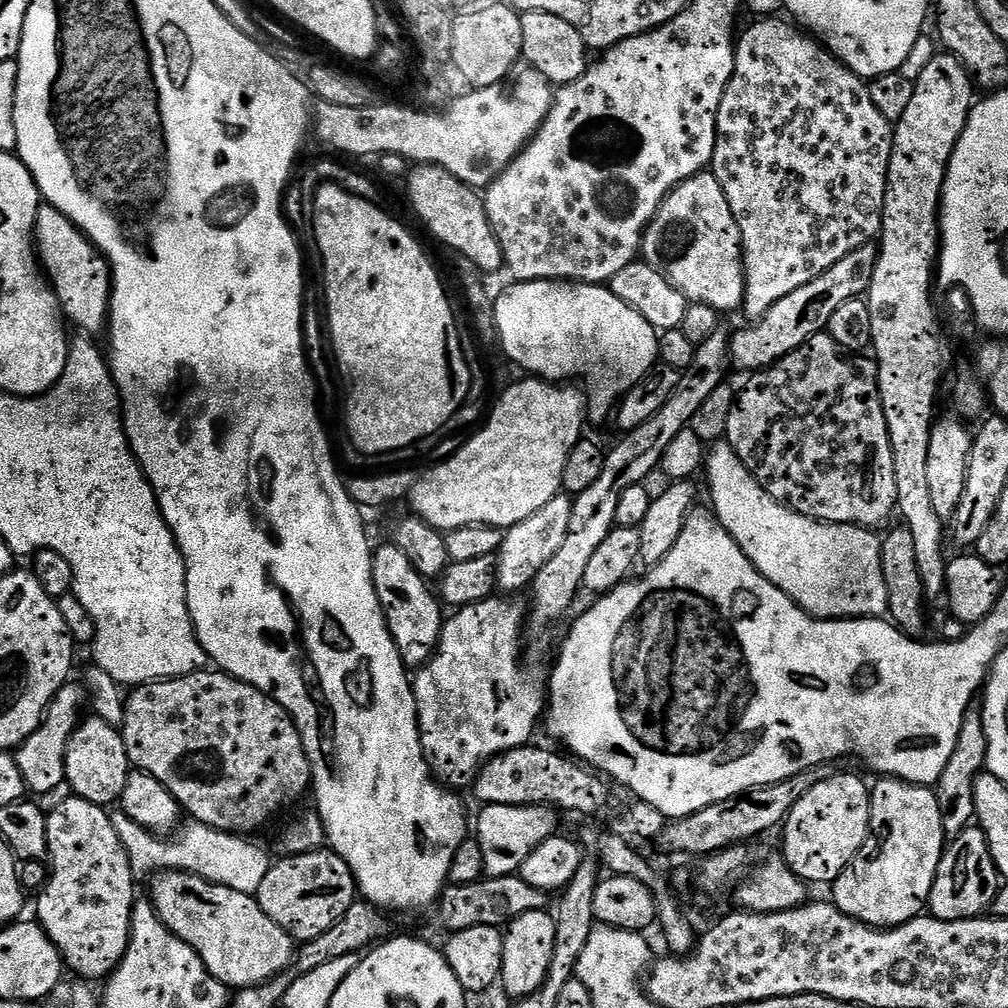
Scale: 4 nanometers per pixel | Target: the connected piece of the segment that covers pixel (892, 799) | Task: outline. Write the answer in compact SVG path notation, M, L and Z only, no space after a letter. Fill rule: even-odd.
M880 778L877 781L877 784L873 783L870 788L872 794L872 813L870 814L868 837L862 846L862 850L858 850L858 854L849 862L846 870L842 870L842 874L831 885L830 891L832 891L832 896L830 896L830 900L831 903L836 905L838 910L842 910L842 914L846 914L855 920L860 920L864 924L870 924L873 928L897 928L899 924L905 924L908 920L916 919L917 916L927 909L930 890L934 886L936 871L940 865L940 859L944 856L946 837L944 835L944 827L942 826L942 814L938 810L938 798L931 787L923 784L908 784L905 780L897 780L895 778Z

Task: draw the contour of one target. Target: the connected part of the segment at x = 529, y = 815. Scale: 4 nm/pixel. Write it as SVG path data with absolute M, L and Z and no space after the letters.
M489 804L479 809L480 817L474 820L474 838L478 846L482 846L482 862L484 863L484 876L511 876L519 873L522 862L534 854L534 850L546 838L557 835L556 816L557 809L546 804L523 804L521 808L511 808L505 804Z

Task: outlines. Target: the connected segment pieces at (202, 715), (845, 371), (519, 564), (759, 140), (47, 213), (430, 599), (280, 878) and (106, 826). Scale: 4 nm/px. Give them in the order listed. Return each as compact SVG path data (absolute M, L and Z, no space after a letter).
M205 670L189 676L177 676L175 680L157 680L150 684L133 687L126 696L122 735L129 765L133 769L150 774L158 782L162 782L162 786L166 786L166 790L170 790L170 794L180 803L181 809L187 815L188 812L192 815L189 817L195 823L217 828L219 832L252 834L248 832L258 831L271 816L276 816L283 808L298 803L307 792L309 795L312 788L312 767L304 749L304 740L296 729L291 714L276 701L275 696L267 696L265 692L258 690L253 684L242 682L238 678L228 676L219 670Z
M822 331L814 338L810 338L798 350L786 354L777 364L747 377L748 385L739 389L736 397L736 405L730 410L730 422L726 443L738 454L740 461L750 470L750 474L778 502L782 502L787 508L793 508L798 514L809 516L812 520L818 520L826 524L859 524L869 530L879 529L879 524L887 525L888 519L897 511L896 495L898 486L894 482L894 450L890 446L890 434L886 426L886 414L882 410L882 398L878 384L878 370L875 359L867 355L847 352L827 331Z
M557 494L550 498L550 502L546 502L546 506L530 514L530 518L505 531L496 561L496 583L501 593L520 594L523 588L525 591L538 574L538 570L542 570L542 566L546 566L546 562L550 562L550 558L558 554L562 541L566 539L566 530L570 530L572 502L571 495Z
M756 18L756 19L753 19L753 20L752 20L752 21L751 21L751 22L752 22L752 23L753 23L753 24L752 24L752 25L750 25L750 26L749 26L749 28L748 28L748 29L746 29L746 30L745 30L745 32L744 32L744 33L742 33L742 34L741 34L741 36L740 36L740 33L739 33L739 36L738 36L738 39L737 39L737 40L736 40L736 57L735 57L735 58L734 58L734 74L733 74L733 75L732 75L732 77L731 77L731 78L730 78L730 82L729 82L729 83L728 83L728 85L727 85L727 86L726 86L726 90L725 90L725 91L724 91L724 93L723 93L723 94L722 94L722 106L718 106L718 118L717 118L717 119L716 119L716 145L715 145L715 146L714 146L714 154L713 154L713 155L712 155L712 162L711 162L711 165L710 165L710 171L711 171L711 173L712 173L712 175L714 175L714 176L716 176L716 177L717 177L717 178L718 178L718 182L719 182L719 183L720 183L720 185L721 185L721 186L722 186L722 190L723 190L723 191L724 191L724 193L725 193L725 194L726 194L726 202L730 202L730 214L734 214L734 222L738 222L738 230L739 230L739 231L740 231L740 247L741 247L741 249L742 249L742 255L743 255L743 258L744 258L744 303L743 303L743 305L742 305L742 312L745 312L745 314L746 314L746 315L748 315L748 317L747 317L747 319L748 319L748 320L749 320L749 321L754 321L754 320L760 320L760 319L761 319L761 318L763 318L763 317L764 317L764 315L765 315L765 314L766 314L766 310L770 310L770 306L774 306L774 302L778 302L778 298L786 298L786 294L794 294L794 290L798 290L798 286L806 286L806 282L814 282L814 278L818 278L818 277L819 277L819 276L821 276L821 275L822 275L822 274L826 274L826 270L830 270L830 266L834 266L834 262L842 262L842 258L846 258L846 254L850 254L850 253L851 253L851 252L853 252L853 251L854 251L854 250L858 250L858 249L859 249L859 248L860 248L860 247L862 247L862 246L863 246L863 244L870 244L870 243L873 243L873 241L875 241L875 240L876 240L876 239L877 239L877 237L879 237L879 235L880 235L880 227L881 227L881 226L882 226L882 218L883 218L883 217L884 217L884 195L885 195L885 194L886 194L886 186L887 186L887 185L888 185L888 167L889 167L889 166L890 166L890 154L891 154L891 153L892 153L892 134L893 134L893 131L894 131L894 124L893 124L893 123L892 123L892 122L890 122L890 121L888 121L888 120L887 120L887 119L886 119L886 118L885 118L885 117L884 117L884 116L883 116L883 114L882 114L882 111L881 111L881 110L878 110L878 107L877 107L877 106L875 106L875 104L874 104L874 101L873 101L873 99L872 99L872 97L871 97L871 96L870 96L870 90L869 90L869 89L868 89L868 84L867 84L867 83L865 83L865 81L864 81L864 80L863 80L863 79L861 79L861 77L859 77L859 76L855 76L855 74L854 74L854 73L853 73L853 72L851 72L851 71L850 71L850 70L849 70L849 69L848 69L848 67L847 67L847 66L846 66L846 65L844 65L844 64L843 64L843 62L841 62L841 60L838 60L838 59L836 59L836 57L835 57L835 56L833 56L833 55L832 55L832 53L831 53L831 52L829 52L829 51L828 51L828 49L827 49L827 48L825 48L825 47L824 47L824 45L823 45L823 44L821 44L821 43L820 43L820 41L819 41L819 40L817 40L817 39L815 39L815 38L813 38L813 37L812 37L812 36L811 36L811 35L809 35L809 33L808 33L808 32L807 32L807 31L804 31L804 30L801 30L801 29L800 29L800 28L799 28L799 27L797 27L797 25L796 25L796 24L795 24L795 23L792 23L792 22L789 22L789 21L788 21L788 20L787 20L787 19L784 19L784 20L785 20L785 21L784 21L784 20L780 20L780 19L781 19L781 18Z
M51 206L41 207L36 215L34 244L67 323L77 324L84 334L103 333L108 323L108 308L112 305L112 270L100 249L88 241L66 214Z
M385 542L381 548L377 547L373 551L372 577L376 583L378 602L384 611L386 626L394 638L394 646L398 646L398 654L409 669L419 669L420 665L427 664L432 655L436 653L436 648L440 644L440 631L444 629L446 616L445 613L440 613L442 604L437 593L433 589L432 592L428 589L429 581L420 575L414 562L410 562L410 558L406 558L406 554L402 554L402 550L398 550L398 546L391 542Z
M321 846L314 852L303 852L297 856L285 855L284 860L280 860L271 865L262 878L262 886L258 886L255 892L256 901L262 906L262 910L271 918L282 930L286 930L293 941L303 942L318 938L318 934L326 934L338 918L342 918L350 910L352 904L357 903L358 889L356 877L352 875L350 866L336 852Z
M68 794L53 812L47 813L47 818L50 875L39 893L35 919L54 942L60 959L80 975L77 977L88 982L103 981L126 954L132 908L138 899L137 877L107 807Z

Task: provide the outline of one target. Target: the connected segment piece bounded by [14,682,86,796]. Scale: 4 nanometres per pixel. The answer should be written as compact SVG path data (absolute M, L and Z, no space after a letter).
M75 682L63 684L58 694L54 694L50 706L44 711L44 720L38 726L38 730L34 730L34 734L30 734L30 738L26 738L26 742L22 742L19 748L15 749L16 765L24 779L24 787L29 793L37 792L38 795L44 796L47 792L54 791L59 784L65 783L64 755L76 725L82 719L80 703L83 700L85 703L85 685L83 688Z

